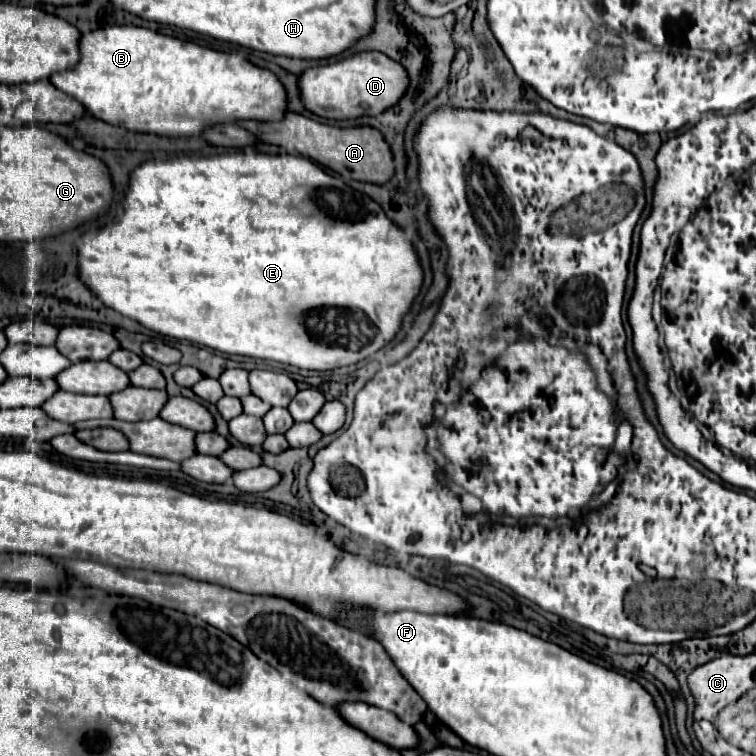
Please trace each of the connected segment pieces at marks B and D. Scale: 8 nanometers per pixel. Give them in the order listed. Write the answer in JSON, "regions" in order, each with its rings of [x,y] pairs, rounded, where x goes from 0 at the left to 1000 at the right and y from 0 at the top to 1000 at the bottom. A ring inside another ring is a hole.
{"regions":[[[[176,33],[134,36],[107,46],[104,70],[107,75],[94,91],[70,97],[65,107],[78,120],[102,131],[123,155],[171,173],[224,181],[263,179],[271,165],[282,163],[306,163],[313,157],[369,160],[380,142],[377,118],[358,94],[343,91],[316,73],[271,65],[253,54],[221,49],[200,38]]],[[[480,67],[446,83],[409,89],[396,99],[393,115],[406,147],[430,157],[470,157],[478,152],[501,152],[522,139],[538,118],[536,91],[501,67]]]]}

